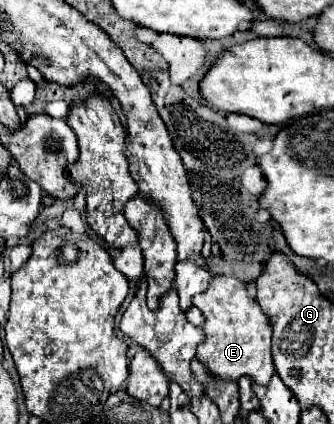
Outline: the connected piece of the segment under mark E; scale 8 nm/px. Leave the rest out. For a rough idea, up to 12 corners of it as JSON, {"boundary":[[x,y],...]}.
{"boundary":[[236,277],[196,295],[214,379],[274,375],[272,329]]}

